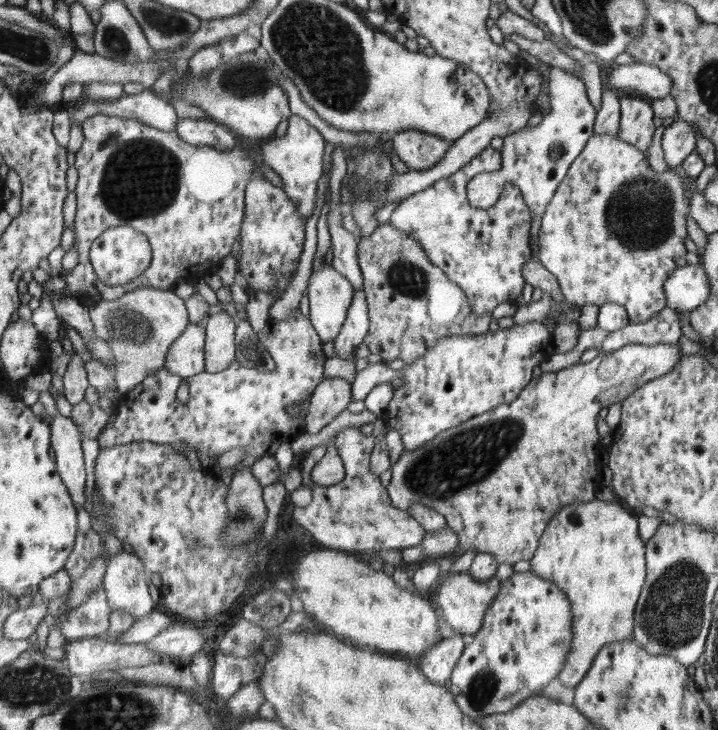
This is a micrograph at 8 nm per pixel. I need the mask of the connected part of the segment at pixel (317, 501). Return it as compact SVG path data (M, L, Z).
M352 426L342 430L336 436L327 437L327 443L339 452L344 468L345 477L332 486L320 486L312 482L314 465L326 454L327 443L318 444L316 448L304 453L302 466L302 484L312 490L312 502L304 508L293 508L292 516L310 534L322 542L324 546L338 551L360 550L368 553L381 548L405 549L418 546L426 536L426 528L422 527L414 518L408 516L407 511L394 508L390 504L390 496L386 487L381 483L380 476L370 472L370 457L377 446L373 435L366 436L359 428Z

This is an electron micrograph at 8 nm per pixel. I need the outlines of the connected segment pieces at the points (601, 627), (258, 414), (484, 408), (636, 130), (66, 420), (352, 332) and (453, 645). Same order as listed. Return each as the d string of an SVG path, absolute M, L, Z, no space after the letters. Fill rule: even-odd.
M594 499L566 504L550 520L545 534L541 536L540 546L529 563L535 576L556 584L572 604L573 646L559 679L564 687L576 688L606 644L628 639L633 634L634 612L646 579L645 542L638 532L638 520L616 502Z
M294 309L294 313L284 319L270 319L269 326L258 332L258 338L274 359L274 370L250 368L245 360L222 372L204 370L185 378L190 397L182 404L178 402L176 392L183 377L159 368L132 392L121 394L114 420L97 437L99 450L116 444L148 441L168 444L185 456L188 456L190 446L196 452L201 450L206 458L219 457L228 450L244 450L244 454L254 456L256 460L274 457L279 446L291 443L305 433L304 420L313 391L322 382L326 356L322 354L323 340L299 309ZM292 404L300 406L298 415L288 413L287 408Z
M529 322L474 336L444 336L425 356L404 366L400 386L383 414L388 429L402 436L403 452L418 450L441 432L518 398L534 366L544 362L550 334L544 323Z
M621 94L619 103L621 122L617 137L646 154L656 131L651 103L632 94Z
M58 412L51 419L53 449L57 457L58 472L78 508L86 506L86 467L82 453L81 433L70 417Z
M358 292L349 308L349 318L345 320L340 334L333 341L337 358L354 360L356 349L366 338L369 329L369 312L366 292Z
M455 633L426 650L424 655L420 657L418 666L422 668L422 672L434 684L444 685L451 679L454 667L460 662L464 650L463 636Z

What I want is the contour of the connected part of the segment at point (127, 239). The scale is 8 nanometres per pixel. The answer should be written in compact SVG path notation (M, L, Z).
M130 226L113 227L100 235L90 247L89 259L93 263L97 276L107 285L126 284L144 274L150 266L152 249L148 237Z

